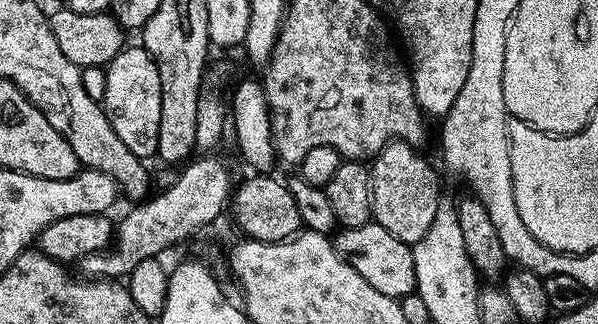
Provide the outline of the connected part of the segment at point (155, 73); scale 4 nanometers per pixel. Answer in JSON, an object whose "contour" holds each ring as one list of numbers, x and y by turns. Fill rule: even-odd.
{"contour":[[125,46,106,64,106,93,102,106,118,139,140,159,151,160,160,144,160,114,162,113,162,85,160,69,153,61,151,50]]}

